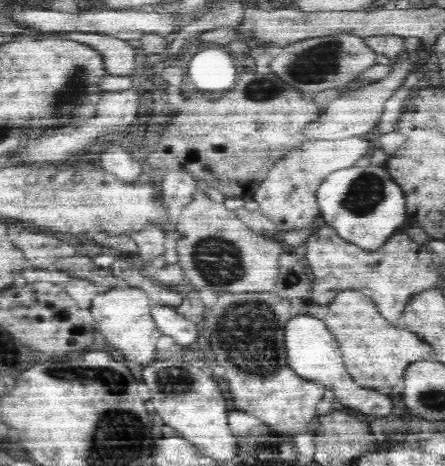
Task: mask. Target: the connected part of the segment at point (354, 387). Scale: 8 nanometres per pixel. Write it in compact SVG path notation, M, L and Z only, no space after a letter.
M299 314L293 316L286 321L284 325L283 352L285 352L285 361L287 366L299 378L326 386L328 390L332 390L338 398L340 404L346 404L348 408L354 408L362 414L370 414L370 416L386 416L392 408L392 402L384 396L384 394L376 394L370 390L362 390L346 372L344 362L342 362L342 354L338 350L336 340L332 338L327 326L322 320L312 315Z

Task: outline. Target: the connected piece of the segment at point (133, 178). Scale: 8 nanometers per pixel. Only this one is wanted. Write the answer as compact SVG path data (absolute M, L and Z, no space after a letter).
M112 148L108 152L102 154L100 158L100 164L102 164L102 170L112 176L114 180L121 182L122 184L136 184L138 178L140 178L140 164L132 162L130 160L132 156L124 154L120 148Z

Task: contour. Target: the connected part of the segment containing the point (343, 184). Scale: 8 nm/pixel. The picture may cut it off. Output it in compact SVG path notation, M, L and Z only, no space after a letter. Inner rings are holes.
M356 166L330 173L317 190L317 202L326 224L334 227L346 242L365 252L382 250L388 240L402 231L406 222L404 189L396 184L386 166Z

